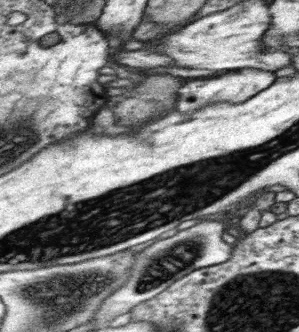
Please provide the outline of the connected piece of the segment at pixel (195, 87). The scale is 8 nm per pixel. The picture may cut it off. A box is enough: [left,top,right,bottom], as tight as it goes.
[179,68,275,114]

